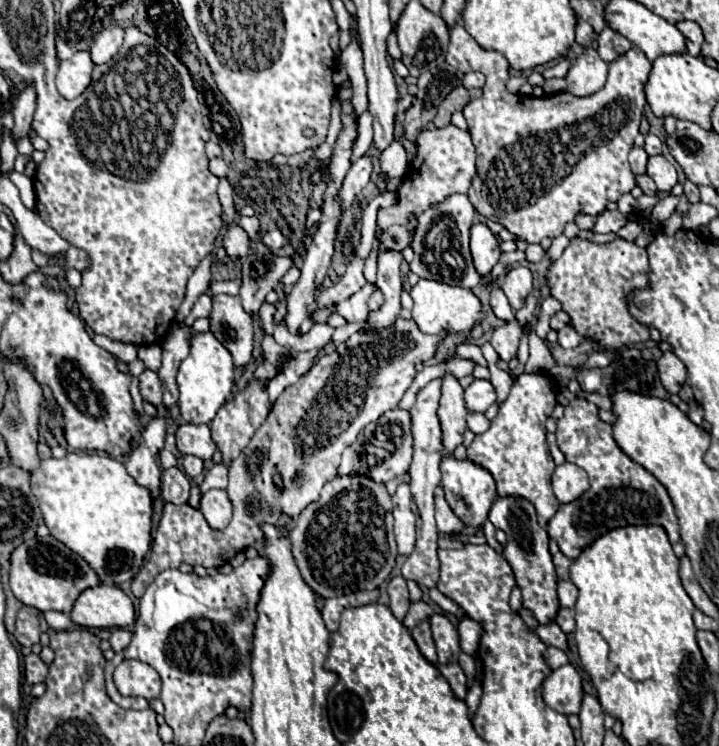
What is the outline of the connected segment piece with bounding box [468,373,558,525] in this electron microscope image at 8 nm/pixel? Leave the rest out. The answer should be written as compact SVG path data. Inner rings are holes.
M522 373L516 377L510 395L500 405L498 415L492 419L492 427L476 435L468 447L468 459L482 465L492 473L498 485L498 495L520 495L534 503L540 525L558 511L558 499L552 493L550 477L554 461L548 453L544 423L556 407L556 385L542 373Z

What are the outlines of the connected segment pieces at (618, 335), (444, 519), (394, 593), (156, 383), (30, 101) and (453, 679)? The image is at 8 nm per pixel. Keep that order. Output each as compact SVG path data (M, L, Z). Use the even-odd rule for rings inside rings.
M574 237L566 247L566 251L562 253L562 257L552 263L548 273L548 283L550 283L552 297L556 297L562 303L562 309L570 315L572 325L580 335L596 339L606 347L620 347L624 343L636 343L648 339L648 327L640 325L628 313L626 307L626 295L636 287L648 285L648 253L644 247L638 247L636 243L624 241L620 237L606 245L594 245L586 239Z
M442 487L436 489L436 523L440 533L460 533L464 529L464 523L448 507Z
M402 575L392 577L392 581L388 583L388 595L390 595L390 609L392 613L402 621L402 617L406 615L410 601L408 601L408 587L406 587L406 579Z
M146 369L140 375L140 393L152 405L156 405L156 407L162 405L162 387L160 387L160 379L158 379L158 375L154 371Z
M26 87L20 95L20 99L16 101L12 113L14 113L14 127L12 127L12 135L14 135L14 143L18 143L22 137L26 137L30 133L30 123L32 123L32 115L36 109L36 95L32 87Z
M448 663L448 665L438 665L440 673L448 679L454 695L458 699L464 699L466 697L466 675L460 667L460 663Z

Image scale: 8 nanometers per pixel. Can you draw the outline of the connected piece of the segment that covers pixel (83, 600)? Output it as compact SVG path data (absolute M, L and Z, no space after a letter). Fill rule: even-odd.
M98 585L80 593L70 617L76 625L92 629L130 627L134 625L136 611L132 599L116 585Z

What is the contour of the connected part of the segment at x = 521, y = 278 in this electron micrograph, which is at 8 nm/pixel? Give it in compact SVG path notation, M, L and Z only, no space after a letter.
M518 265L514 269L510 269L504 277L502 289L510 301L510 305L514 309L520 309L528 297L528 293L532 291L532 273L528 267Z

